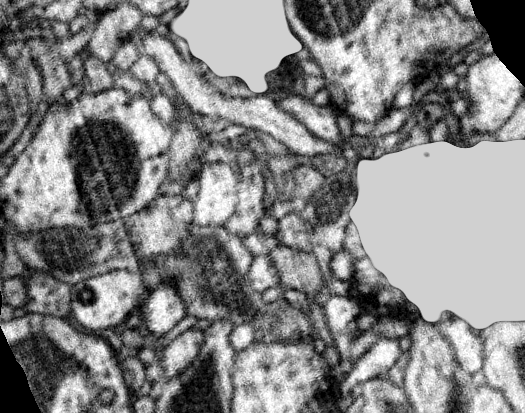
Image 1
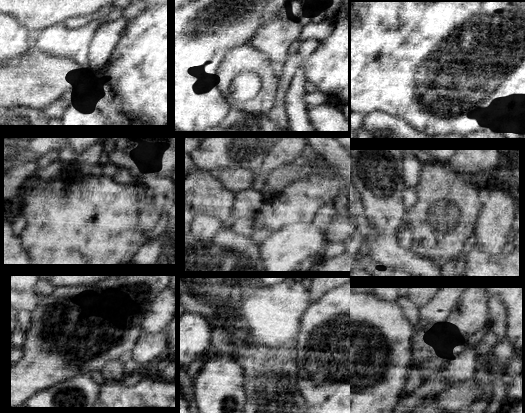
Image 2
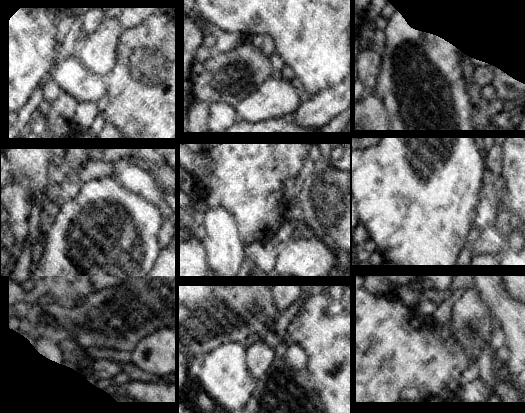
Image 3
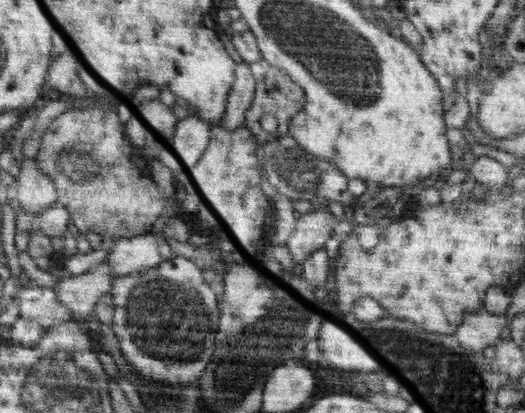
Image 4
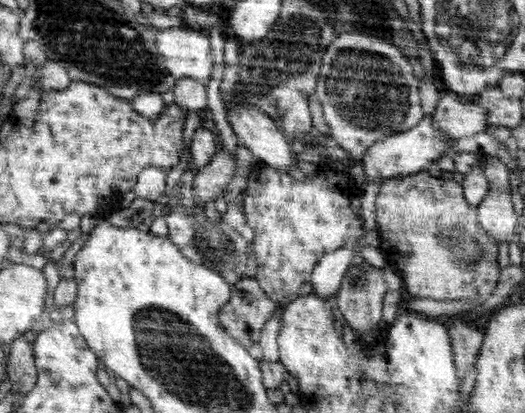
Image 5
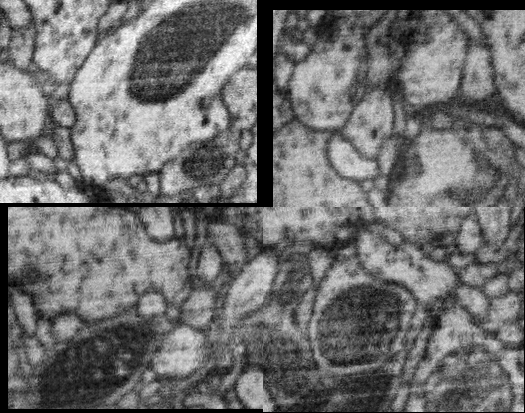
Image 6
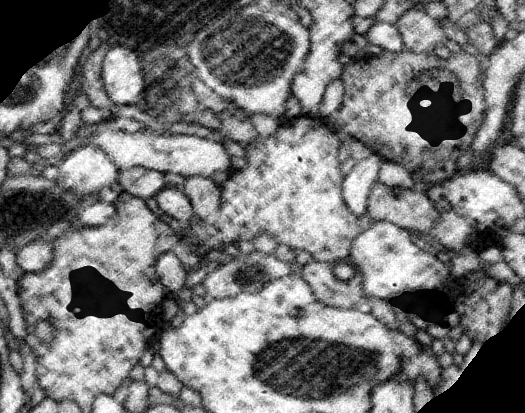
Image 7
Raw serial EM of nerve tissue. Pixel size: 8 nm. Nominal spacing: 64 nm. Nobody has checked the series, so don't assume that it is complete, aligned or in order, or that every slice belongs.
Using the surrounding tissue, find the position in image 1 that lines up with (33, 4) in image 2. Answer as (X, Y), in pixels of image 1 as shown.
(506, 365)

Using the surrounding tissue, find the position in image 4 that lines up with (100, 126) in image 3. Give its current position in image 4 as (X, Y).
(83, 240)

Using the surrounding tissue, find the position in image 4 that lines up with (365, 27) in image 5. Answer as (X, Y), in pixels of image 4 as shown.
(172, 383)

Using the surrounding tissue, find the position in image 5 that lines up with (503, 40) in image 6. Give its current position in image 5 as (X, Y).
(488, 390)

